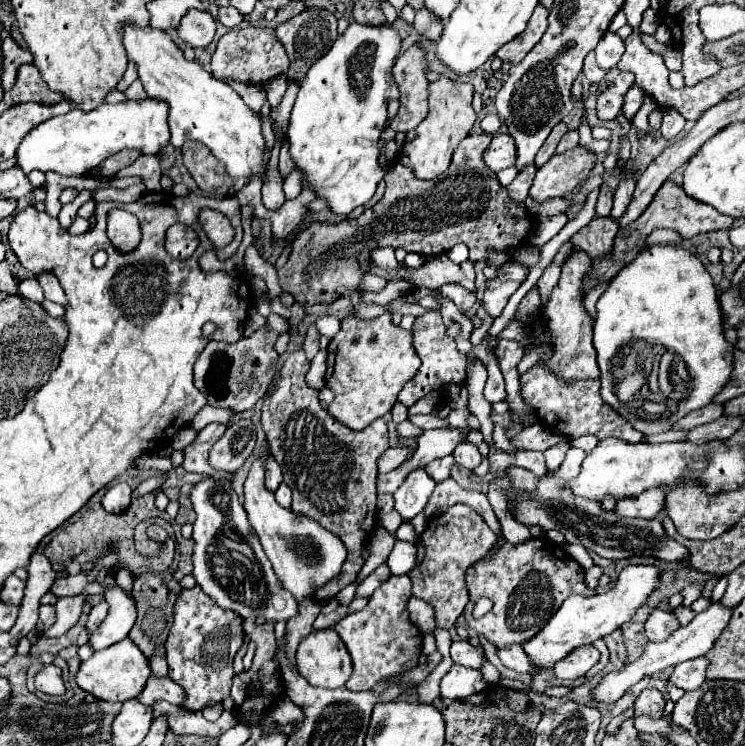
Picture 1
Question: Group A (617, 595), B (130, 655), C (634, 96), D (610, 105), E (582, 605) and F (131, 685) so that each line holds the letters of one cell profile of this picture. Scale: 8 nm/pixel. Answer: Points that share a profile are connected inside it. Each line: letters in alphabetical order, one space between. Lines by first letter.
A E
B F
C
D

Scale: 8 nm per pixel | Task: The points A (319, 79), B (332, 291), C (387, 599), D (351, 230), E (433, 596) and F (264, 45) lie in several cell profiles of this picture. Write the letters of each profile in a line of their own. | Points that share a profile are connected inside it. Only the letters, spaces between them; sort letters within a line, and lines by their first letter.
A
B D
C
E
F

